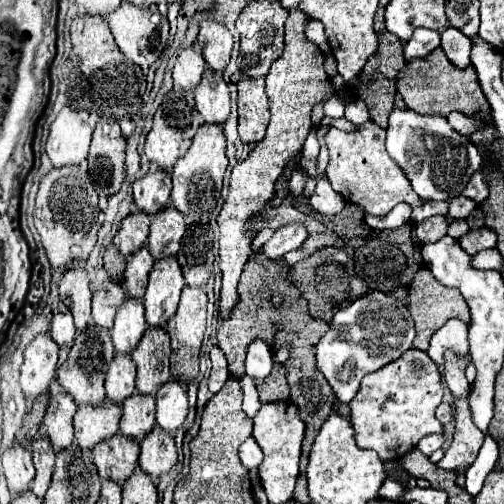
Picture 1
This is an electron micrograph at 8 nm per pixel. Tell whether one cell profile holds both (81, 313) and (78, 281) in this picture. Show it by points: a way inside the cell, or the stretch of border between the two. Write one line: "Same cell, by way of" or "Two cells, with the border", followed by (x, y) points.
Same cell, by way of (78, 297)

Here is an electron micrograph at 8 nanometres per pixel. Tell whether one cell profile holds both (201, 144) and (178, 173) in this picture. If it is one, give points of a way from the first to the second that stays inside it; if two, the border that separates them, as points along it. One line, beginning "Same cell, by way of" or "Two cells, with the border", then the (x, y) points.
Same cell, by way of (191, 161)

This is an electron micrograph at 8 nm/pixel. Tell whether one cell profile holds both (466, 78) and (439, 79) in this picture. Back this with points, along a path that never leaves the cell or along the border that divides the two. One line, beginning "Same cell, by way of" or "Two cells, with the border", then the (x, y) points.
Same cell, by way of (452, 78)

